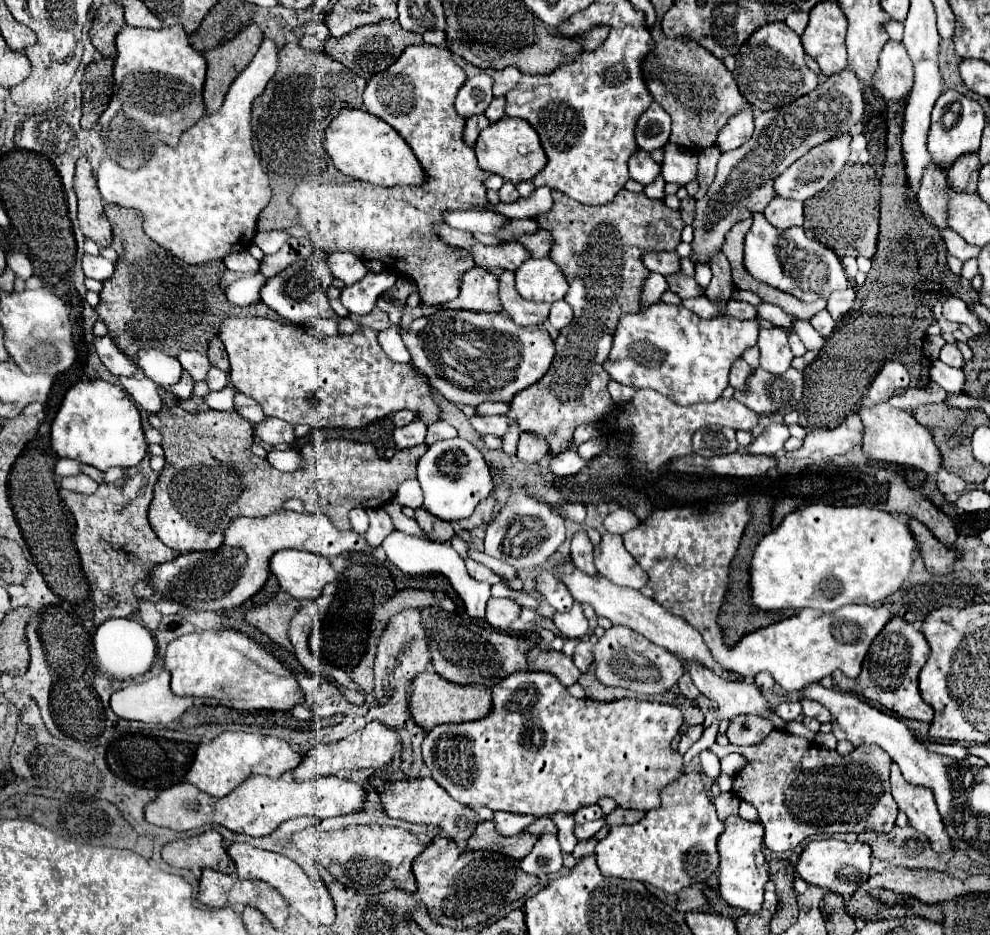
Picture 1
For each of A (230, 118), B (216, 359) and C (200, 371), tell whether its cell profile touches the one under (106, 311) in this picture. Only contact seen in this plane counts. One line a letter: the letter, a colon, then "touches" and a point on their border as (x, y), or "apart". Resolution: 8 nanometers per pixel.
A: touches (159, 244)
B: touches (208, 343)
C: touches (191, 350)

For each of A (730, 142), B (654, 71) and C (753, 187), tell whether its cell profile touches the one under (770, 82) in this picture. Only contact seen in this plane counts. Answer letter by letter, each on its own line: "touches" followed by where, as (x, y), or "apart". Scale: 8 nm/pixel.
A: touches (751, 105)
B: touches (738, 87)
C: touches (779, 107)

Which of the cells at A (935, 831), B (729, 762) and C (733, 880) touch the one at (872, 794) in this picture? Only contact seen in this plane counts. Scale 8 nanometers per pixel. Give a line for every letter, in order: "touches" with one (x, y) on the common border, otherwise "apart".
A: touches (890, 787)
B: touches (738, 754)
C: touches (763, 832)

